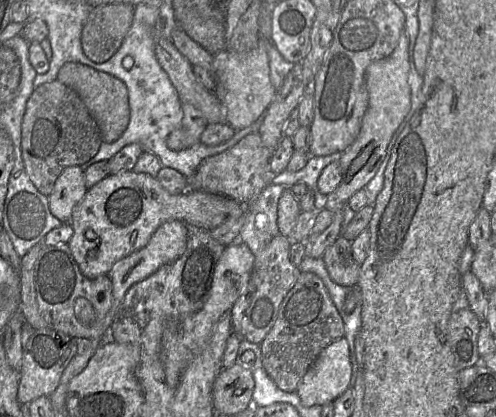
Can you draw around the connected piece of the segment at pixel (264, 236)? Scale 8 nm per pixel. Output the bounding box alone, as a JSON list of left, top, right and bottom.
[238,183,286,256]

